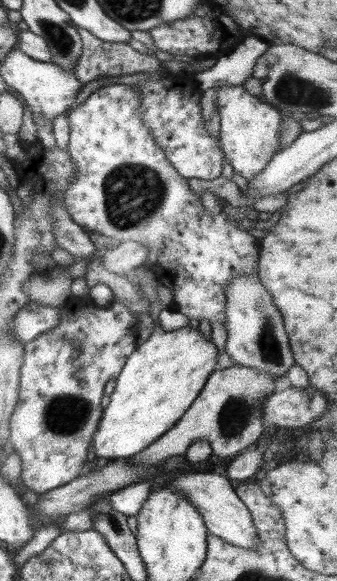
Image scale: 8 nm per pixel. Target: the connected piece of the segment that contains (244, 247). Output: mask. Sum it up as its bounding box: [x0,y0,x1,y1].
[62,84,261,326]

